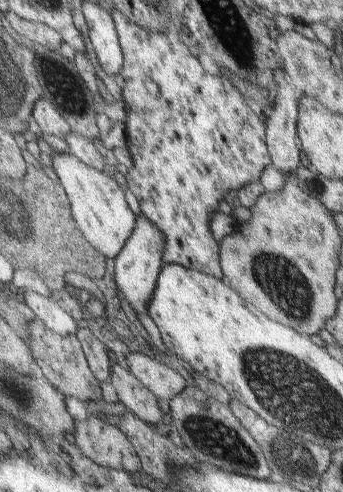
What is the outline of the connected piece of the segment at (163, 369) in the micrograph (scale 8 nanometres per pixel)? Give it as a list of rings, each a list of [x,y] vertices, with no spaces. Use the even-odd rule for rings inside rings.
[[[141,350],[135,353],[128,353],[126,356],[129,370],[134,376],[146,385],[160,400],[170,402],[175,396],[185,391],[185,377],[174,368],[162,364],[160,360],[154,359]]]

